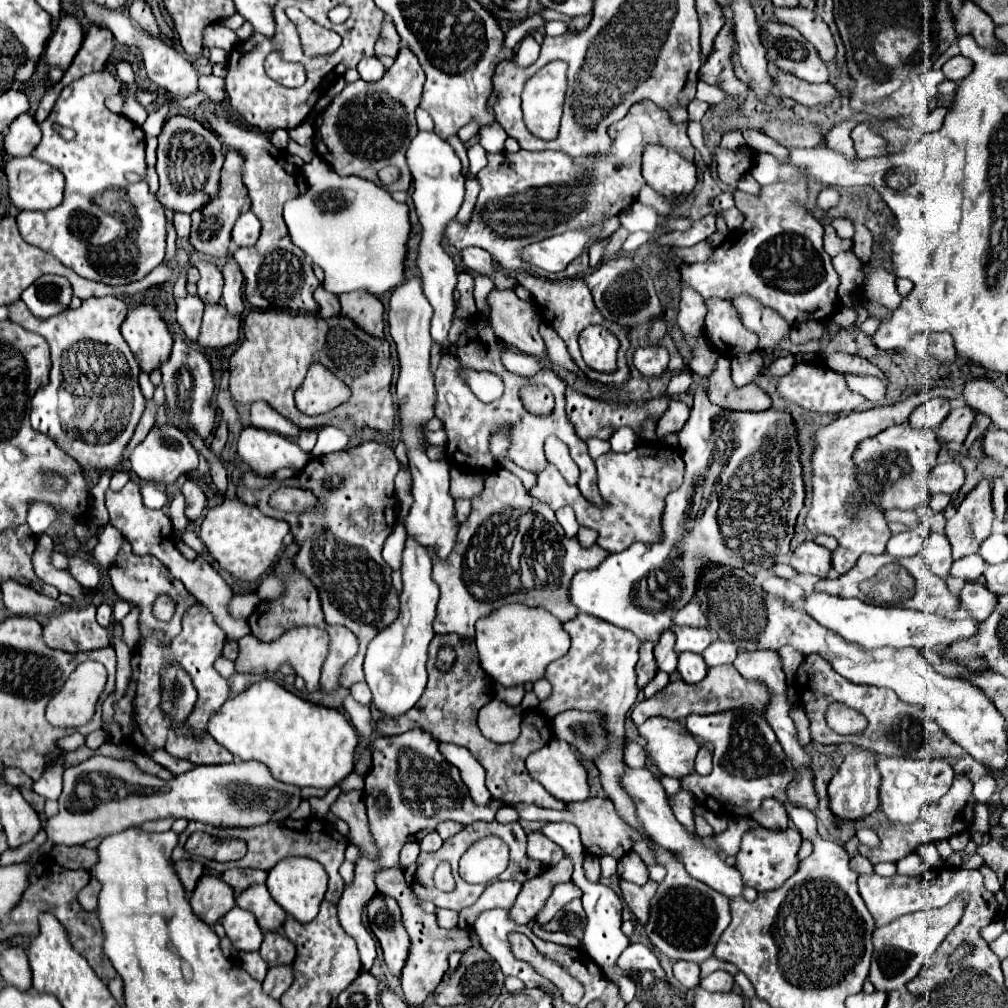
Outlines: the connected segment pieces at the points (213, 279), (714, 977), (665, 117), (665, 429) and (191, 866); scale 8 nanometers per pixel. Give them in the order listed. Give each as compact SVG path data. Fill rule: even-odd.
M196 260L192 262L198 272L200 272L200 280L198 280L198 296L202 300L208 302L218 302L222 296L222 276L216 264L208 262L208 260Z
M716 970L716 972L708 974L706 978L702 978L700 986L710 992L726 992L726 990L732 990L734 978L732 978L732 974L724 972L724 970Z
M650 100L634 104L630 112L608 130L614 142L610 158L606 156L604 160L568 160L568 156L560 152L528 150L516 154L488 154L488 166L478 174L482 190L476 208L468 224L450 222L446 226L444 236L448 242L456 250L466 246L484 248L492 254L494 266L508 274L528 270L518 258L522 246L572 228L598 228L596 222L602 214L612 216L632 204L638 190L644 186L640 164L646 144L658 142L680 152L680 156L688 160L694 158L694 146L686 134L686 124L672 122L670 114Z
M670 400L668 410L664 412L664 416L656 424L656 436L658 438L664 438L664 436L668 436L672 432L680 432L680 428L688 420L688 414L690 414L690 408L684 402Z
M180 860L180 862L174 864L174 868L176 868L176 872L178 872L188 896L190 896L194 886L196 886L196 882L198 882L198 878L204 872L204 866L200 862L196 862L196 860Z

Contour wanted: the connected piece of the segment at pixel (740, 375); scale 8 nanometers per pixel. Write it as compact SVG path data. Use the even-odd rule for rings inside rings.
M752 354L752 356L738 356L732 358L732 382L734 386L742 388L748 382L756 380L760 374L760 368L768 362L774 360L772 356L762 356L762 354Z

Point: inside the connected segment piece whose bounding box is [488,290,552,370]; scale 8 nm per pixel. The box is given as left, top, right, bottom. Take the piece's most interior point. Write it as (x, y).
(514, 321)

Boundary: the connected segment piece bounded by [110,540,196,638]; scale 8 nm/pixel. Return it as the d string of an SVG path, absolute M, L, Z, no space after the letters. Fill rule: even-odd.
M124 540L116 560L110 564L110 578L112 578L112 584L114 584L114 590L116 594L130 602L130 604L136 604L140 608L140 630L142 630L142 636L152 632L152 630L162 630L166 632L166 636L174 636L176 632L180 632L180 618L184 614L184 608L192 606L196 602L196 598L184 588L184 584L172 584L172 576L170 572L164 568L164 564L156 558L156 556L146 556L146 558L136 558L132 554L132 548L128 544L128 540ZM158 596L170 596L176 604L176 610L174 610L174 618L170 622L162 622L154 616L154 602Z

